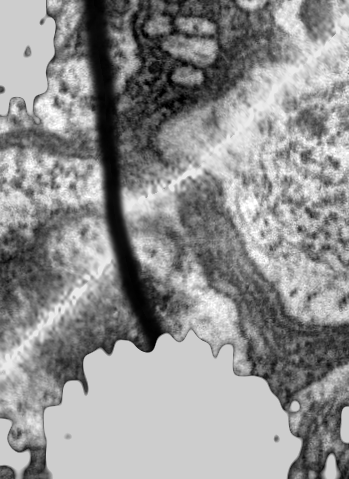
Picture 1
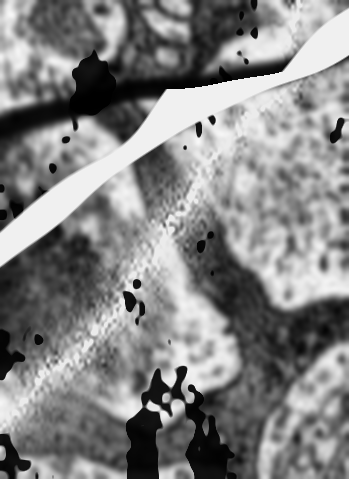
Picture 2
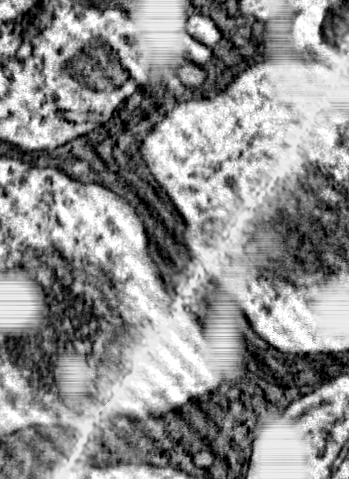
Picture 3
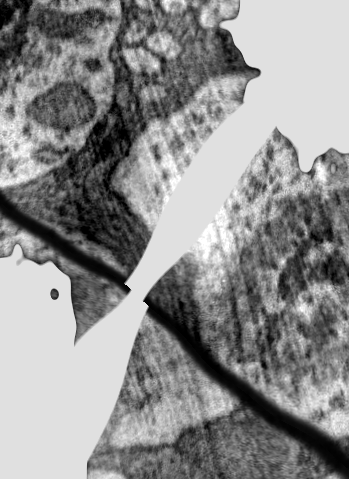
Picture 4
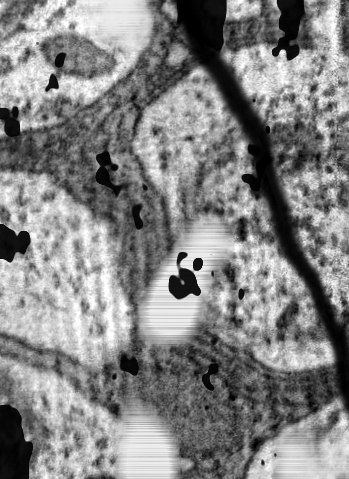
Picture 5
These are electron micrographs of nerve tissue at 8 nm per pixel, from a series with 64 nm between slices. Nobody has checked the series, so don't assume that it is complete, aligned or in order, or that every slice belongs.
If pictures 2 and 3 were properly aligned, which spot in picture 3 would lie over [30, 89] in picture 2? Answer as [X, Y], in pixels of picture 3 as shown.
[65, 116]

